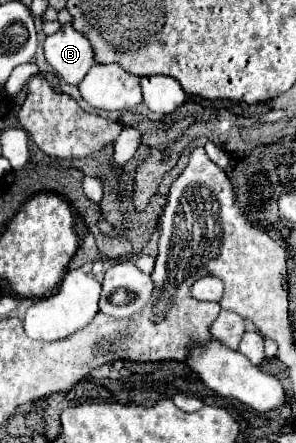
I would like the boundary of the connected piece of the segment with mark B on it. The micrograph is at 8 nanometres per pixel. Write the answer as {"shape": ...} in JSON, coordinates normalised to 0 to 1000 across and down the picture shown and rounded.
{"shape":[[[206,56],[193,74],[159,79],[145,97],[145,120],[159,142],[233,192],[274,187],[274,178],[321,142],[307,97],[240,56]]]}

